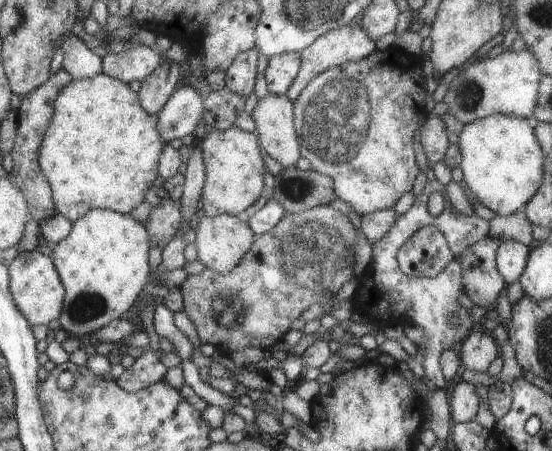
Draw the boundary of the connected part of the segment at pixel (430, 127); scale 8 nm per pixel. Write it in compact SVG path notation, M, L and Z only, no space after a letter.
M427 115L420 128L420 144L430 166L440 162L445 157L446 147L449 145L444 130L444 122L436 115Z

